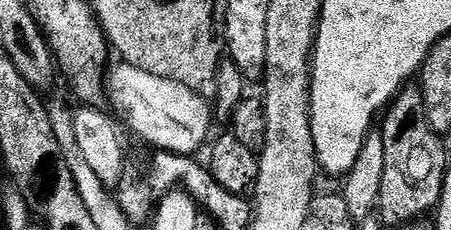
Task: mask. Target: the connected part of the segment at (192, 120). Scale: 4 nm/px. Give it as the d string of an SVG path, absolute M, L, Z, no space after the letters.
M122 61L114 63L105 75L110 107L154 150L194 156L204 143L213 121L211 107L204 100L206 98L180 82L157 77Z

